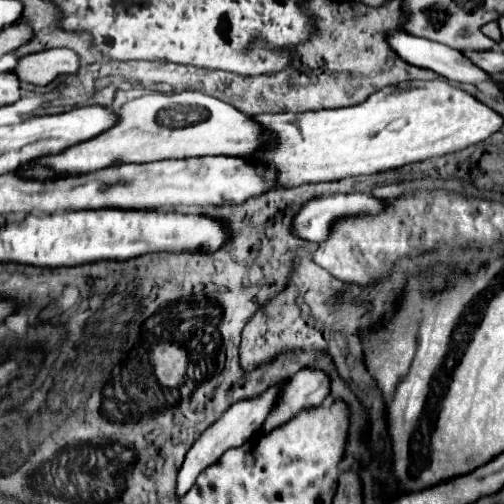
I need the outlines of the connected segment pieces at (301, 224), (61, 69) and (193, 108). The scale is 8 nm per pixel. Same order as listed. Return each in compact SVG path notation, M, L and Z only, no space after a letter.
M369 193L319 197L303 205L295 217L293 229L301 239L323 243L329 237L329 229L333 229L337 221L361 215L381 215L387 207L387 199L377 199Z
M47 49L25 55L17 61L13 73L19 81L47 85L59 75L71 75L79 69L79 57L71 49Z
M181 91L181 93L151 93L141 99L129 101L121 107L119 111L119 121L115 127L109 131L101 133L99 137L79 143L75 147L65 149L59 155L51 157L39 157L37 163L51 165L55 171L67 171L69 175L85 175L97 169L105 169L113 165L115 161L119 163L149 163L149 161L159 161L167 157L201 157L201 155L243 155L253 153L257 149L257 143L261 143L261 135L257 133L257 125L249 121L247 113L241 113L233 105L215 99L211 95L199 93L199 91Z

